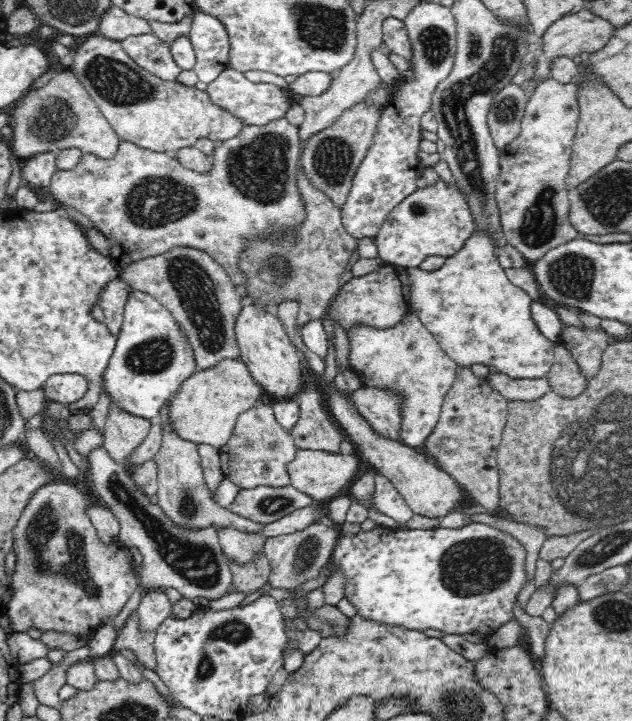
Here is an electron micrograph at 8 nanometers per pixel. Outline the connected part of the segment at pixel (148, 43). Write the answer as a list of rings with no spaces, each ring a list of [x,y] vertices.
[[[151,32],[130,36],[121,42],[122,49],[141,68],[165,81],[176,81],[182,70],[176,66],[171,48]]]

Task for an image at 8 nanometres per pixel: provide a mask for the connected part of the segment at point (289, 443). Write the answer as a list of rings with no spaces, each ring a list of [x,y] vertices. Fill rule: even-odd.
[[[271,405],[249,408],[238,416],[234,432],[227,444],[219,449],[225,478],[241,489],[260,485],[283,487],[291,484],[287,473],[288,462],[294,460],[297,447],[290,431],[282,429],[276,422]]]

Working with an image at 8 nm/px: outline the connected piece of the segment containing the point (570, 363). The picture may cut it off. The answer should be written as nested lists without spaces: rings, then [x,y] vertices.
[[[558,342],[553,348],[554,362],[545,376],[549,389],[562,398],[576,399],[582,396],[588,387],[588,375],[580,371],[578,363],[572,358],[572,351]]]

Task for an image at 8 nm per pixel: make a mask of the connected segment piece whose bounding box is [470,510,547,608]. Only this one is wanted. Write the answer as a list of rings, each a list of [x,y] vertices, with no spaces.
[[[483,510],[470,511],[471,520],[476,524],[486,524],[492,526],[501,533],[512,535],[524,547],[524,573],[526,580],[520,587],[517,598],[523,608],[526,600],[532,595],[535,586],[536,561],[539,559],[538,552],[542,543],[547,539],[545,533],[541,529],[535,529],[530,525],[518,524],[509,518],[488,514]]]

